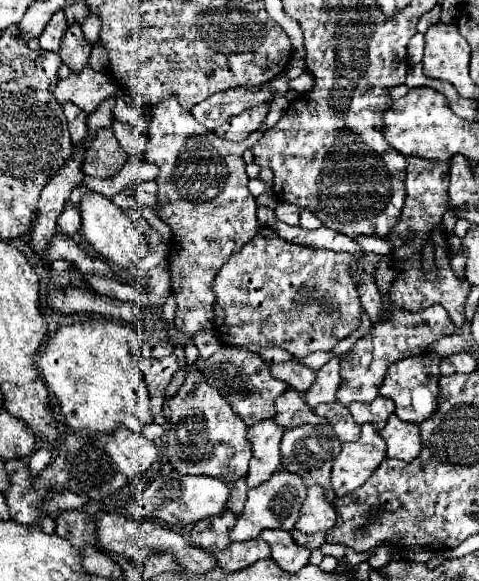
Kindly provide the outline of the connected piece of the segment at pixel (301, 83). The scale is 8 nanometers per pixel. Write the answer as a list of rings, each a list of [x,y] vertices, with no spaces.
[[[305,71],[305,73],[299,75],[297,79],[291,79],[291,81],[289,81],[289,87],[291,87],[293,91],[297,91],[297,93],[305,93],[305,91],[309,91],[309,89],[313,87],[313,75]]]

